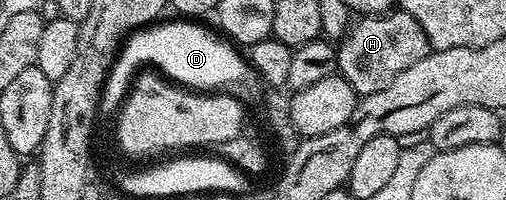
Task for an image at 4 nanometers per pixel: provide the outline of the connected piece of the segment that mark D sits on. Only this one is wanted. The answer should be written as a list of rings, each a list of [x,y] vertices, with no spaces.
[[[177,21],[181,22],[153,24],[130,35],[105,79],[99,107],[102,115],[114,115],[121,108],[136,74],[143,68],[142,64],[155,64],[158,67],[155,68],[168,79],[193,90],[221,90],[244,82],[245,74],[240,70],[241,64],[231,42],[197,25],[200,23]]]

